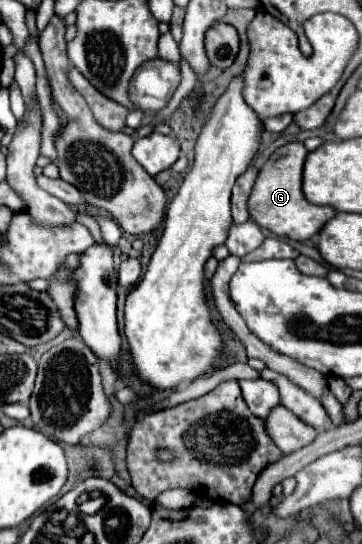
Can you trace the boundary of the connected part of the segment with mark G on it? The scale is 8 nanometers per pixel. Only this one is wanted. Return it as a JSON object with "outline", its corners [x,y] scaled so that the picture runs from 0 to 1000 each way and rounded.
{"outline":[[[796,263],[762,274],[735,303],[718,311],[707,336],[696,344],[696,358],[685,366],[691,399],[729,421],[751,425],[768,436],[790,436],[807,443],[845,443],[873,432],[923,395],[928,384],[890,381],[845,369],[834,355],[834,307],[851,278],[834,263]]]}

